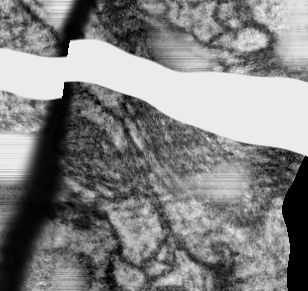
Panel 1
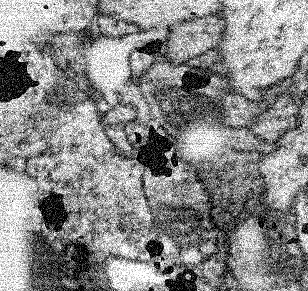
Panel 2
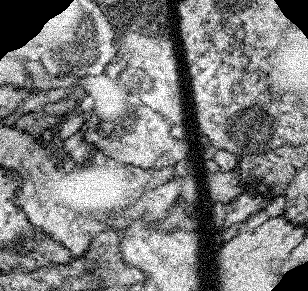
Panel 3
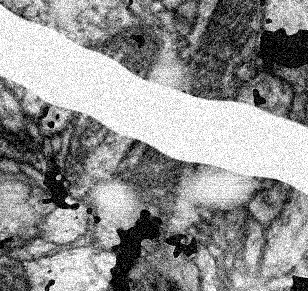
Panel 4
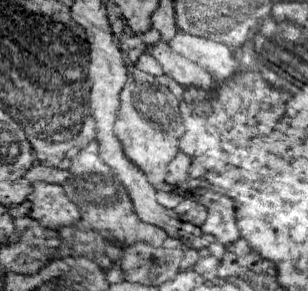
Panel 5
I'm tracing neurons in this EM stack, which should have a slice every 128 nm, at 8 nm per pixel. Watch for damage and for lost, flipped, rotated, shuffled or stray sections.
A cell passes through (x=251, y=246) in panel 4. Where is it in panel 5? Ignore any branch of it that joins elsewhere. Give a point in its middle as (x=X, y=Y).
(x=41, y=172)

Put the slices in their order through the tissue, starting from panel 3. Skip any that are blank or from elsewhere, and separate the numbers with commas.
3, 2, 5, 1, 4

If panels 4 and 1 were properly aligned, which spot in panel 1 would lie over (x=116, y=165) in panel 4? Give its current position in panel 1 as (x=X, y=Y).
(x=109, y=105)

